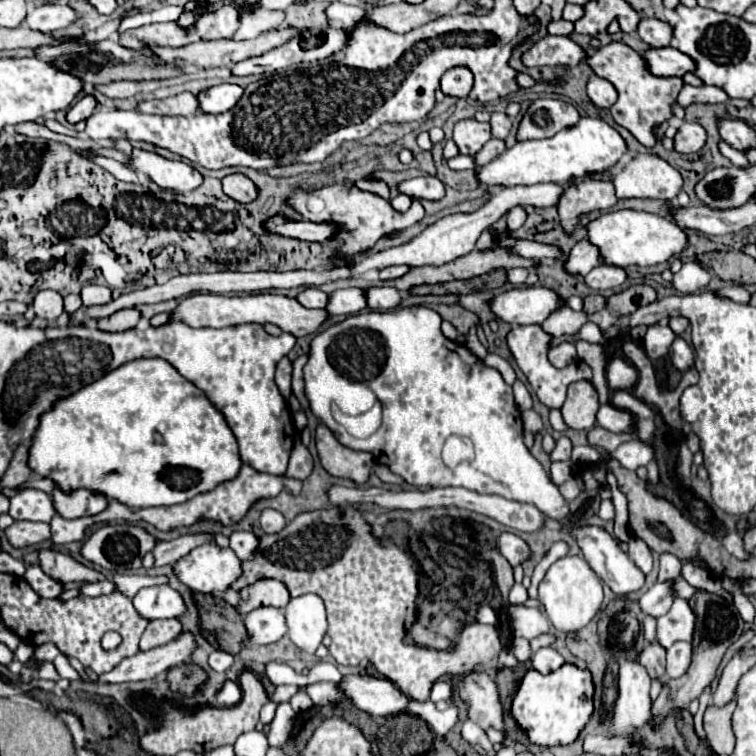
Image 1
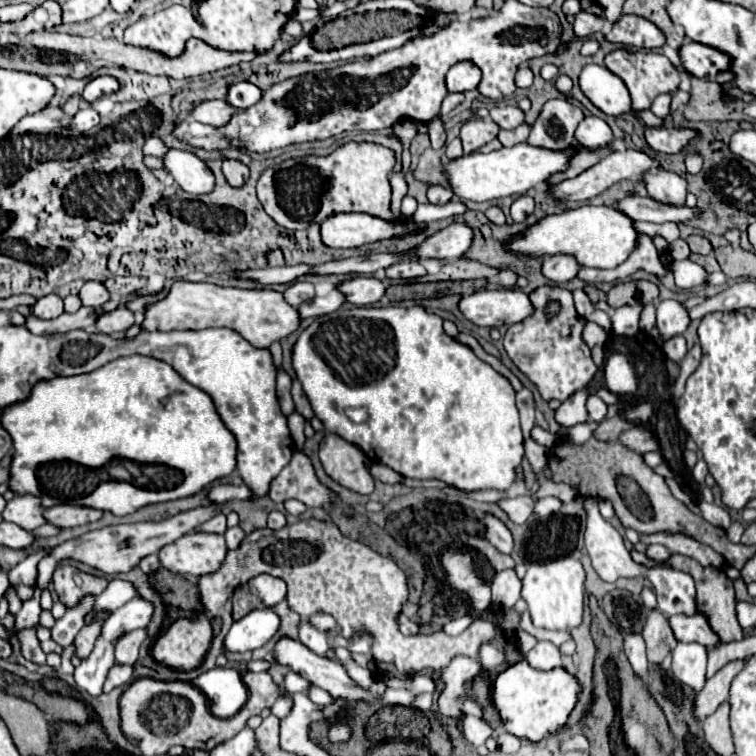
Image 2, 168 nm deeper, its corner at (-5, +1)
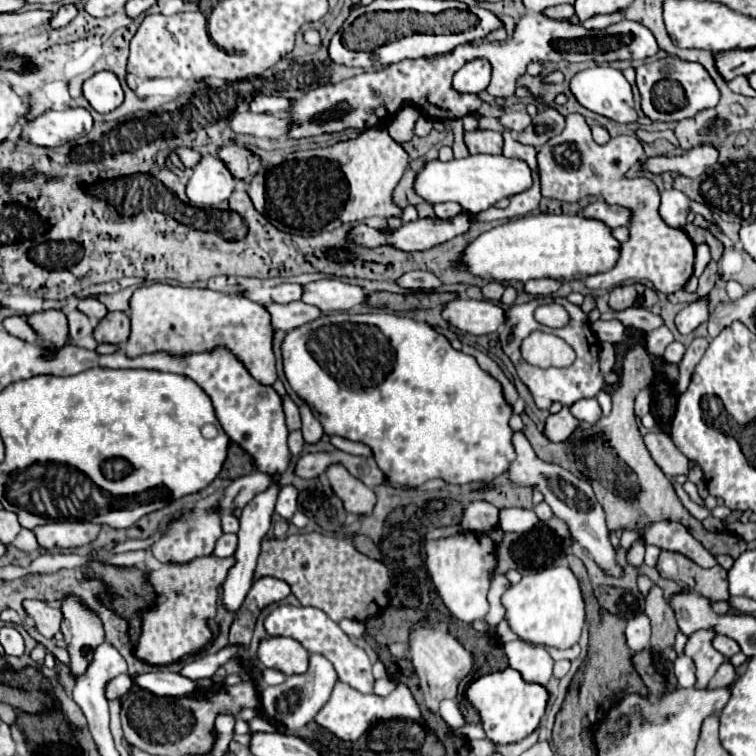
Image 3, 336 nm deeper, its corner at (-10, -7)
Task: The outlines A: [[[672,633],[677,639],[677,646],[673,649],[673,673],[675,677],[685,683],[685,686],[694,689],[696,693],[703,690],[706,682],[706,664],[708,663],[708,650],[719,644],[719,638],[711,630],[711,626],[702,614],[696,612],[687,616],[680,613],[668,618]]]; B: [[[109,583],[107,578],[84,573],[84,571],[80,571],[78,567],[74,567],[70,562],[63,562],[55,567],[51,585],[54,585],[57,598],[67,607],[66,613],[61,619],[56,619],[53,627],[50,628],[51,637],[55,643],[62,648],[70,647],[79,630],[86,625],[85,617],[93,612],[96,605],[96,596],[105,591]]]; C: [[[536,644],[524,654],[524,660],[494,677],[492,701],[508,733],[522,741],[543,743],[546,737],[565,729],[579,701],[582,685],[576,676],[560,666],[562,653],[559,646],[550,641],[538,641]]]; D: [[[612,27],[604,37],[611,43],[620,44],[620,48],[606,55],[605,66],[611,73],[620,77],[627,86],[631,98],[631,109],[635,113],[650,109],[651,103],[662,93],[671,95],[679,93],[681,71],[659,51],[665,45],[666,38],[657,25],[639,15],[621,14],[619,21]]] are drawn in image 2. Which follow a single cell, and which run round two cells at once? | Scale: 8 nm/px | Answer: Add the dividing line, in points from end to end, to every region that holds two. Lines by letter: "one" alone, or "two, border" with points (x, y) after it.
A: two, border (678, 642), (699, 642), (708, 649)
B: two, border (96, 595), (92, 593), (85, 594), (74, 605), (67, 608)
C: two, border (524, 660), (532, 667), (542, 670), (560, 666)
D: two, border (620, 46), (639, 48), (658, 51)

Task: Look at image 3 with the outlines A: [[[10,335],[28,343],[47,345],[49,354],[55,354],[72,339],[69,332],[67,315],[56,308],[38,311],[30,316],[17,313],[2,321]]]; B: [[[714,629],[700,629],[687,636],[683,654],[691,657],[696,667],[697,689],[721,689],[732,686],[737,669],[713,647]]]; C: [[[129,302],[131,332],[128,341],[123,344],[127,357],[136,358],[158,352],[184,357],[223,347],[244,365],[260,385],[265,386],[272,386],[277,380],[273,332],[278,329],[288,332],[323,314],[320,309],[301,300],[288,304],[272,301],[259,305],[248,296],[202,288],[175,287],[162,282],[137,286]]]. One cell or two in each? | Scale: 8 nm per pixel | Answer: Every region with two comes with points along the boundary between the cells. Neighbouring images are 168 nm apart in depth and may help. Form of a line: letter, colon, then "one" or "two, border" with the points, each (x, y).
A: two, border (27, 316), (26, 322), (39, 341)
B: two, border (727, 660), (715, 671), (707, 683), (707, 687)
C: two, border (263, 305), (269, 315), (271, 327), (274, 330)

